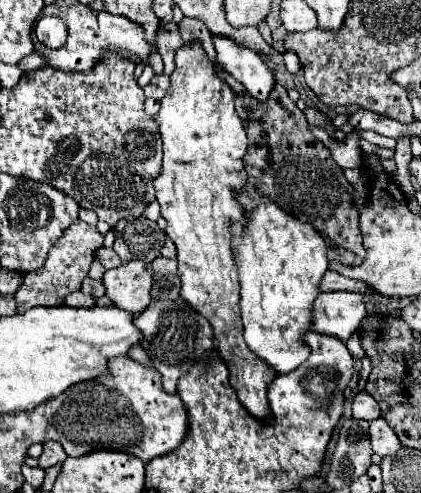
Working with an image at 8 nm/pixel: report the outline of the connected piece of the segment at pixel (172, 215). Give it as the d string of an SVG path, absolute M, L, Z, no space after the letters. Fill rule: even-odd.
M200 43L180 47L174 61L176 67L170 75L172 95L162 99L162 109L156 115L164 157L162 171L154 179L154 189L162 207L162 217L168 221L166 235L174 241L178 251L180 295L210 321L216 349L228 363L230 383L240 403L252 417L270 419L266 391L276 375L272 375L244 343L238 307L240 283L232 255L230 221L246 217L244 207L232 195L232 187L238 189L246 183L242 157L248 147L246 131L234 111L236 93L218 77L218 63L208 59Z

